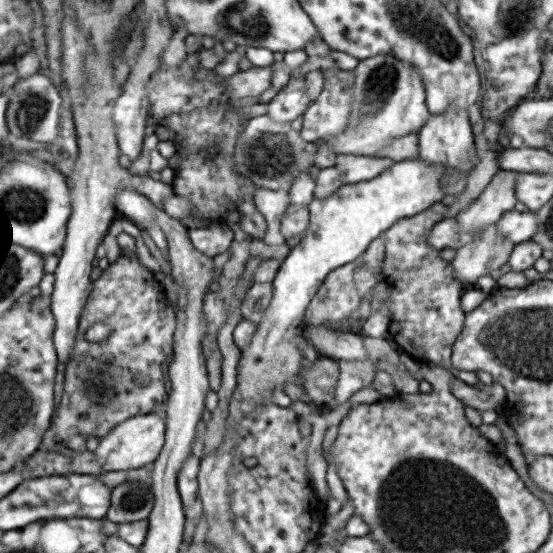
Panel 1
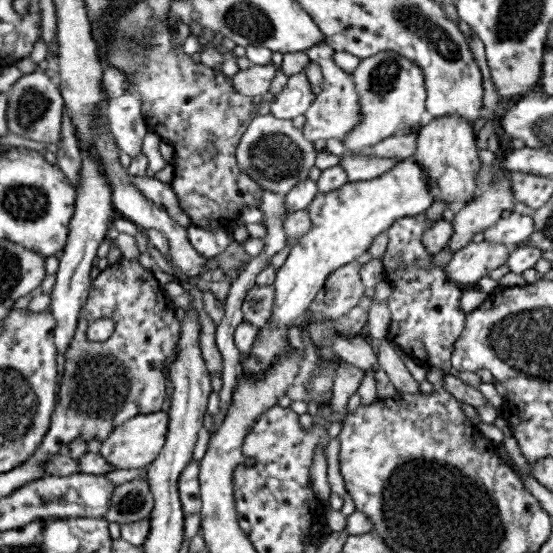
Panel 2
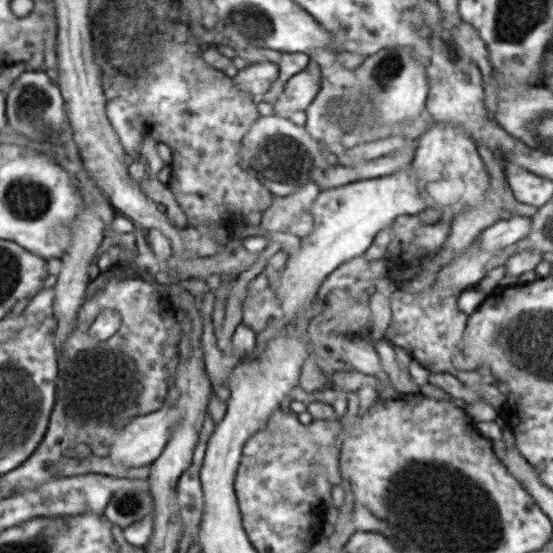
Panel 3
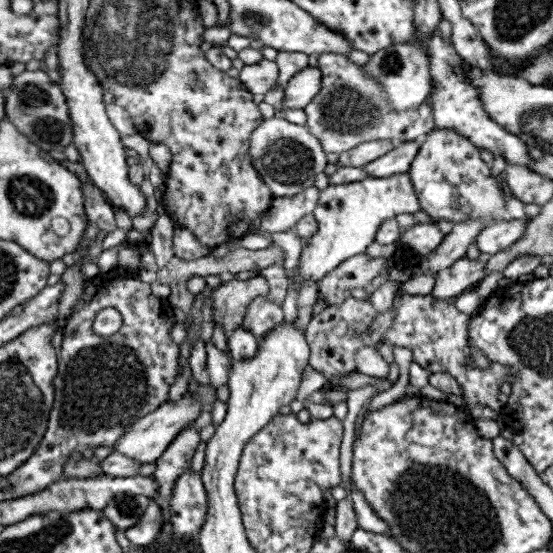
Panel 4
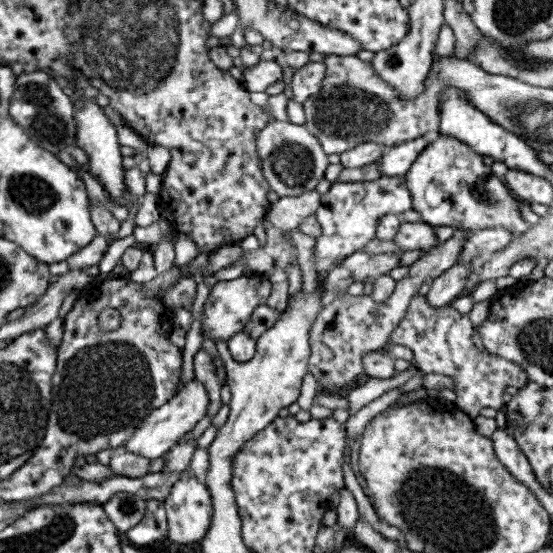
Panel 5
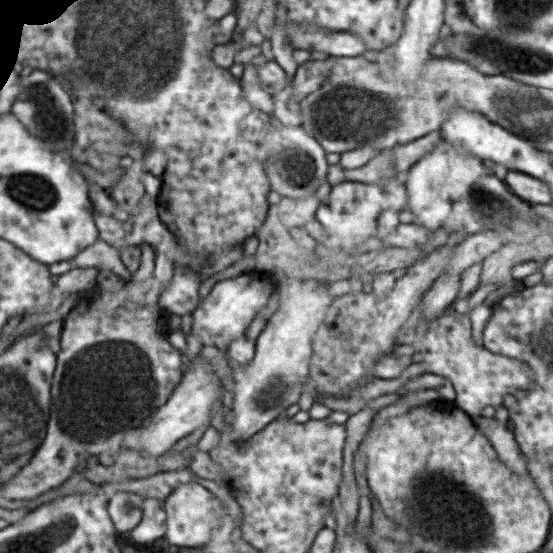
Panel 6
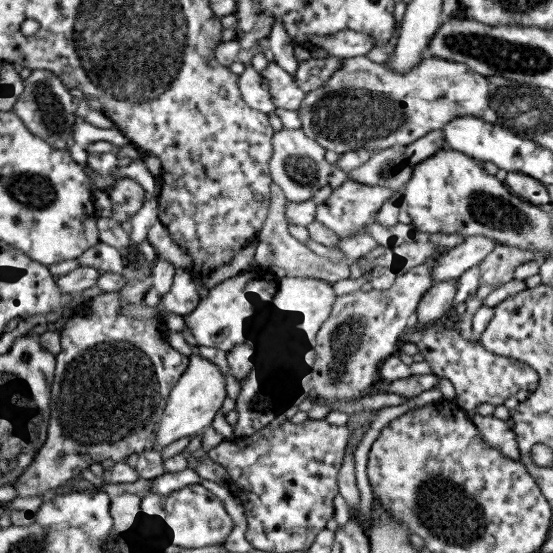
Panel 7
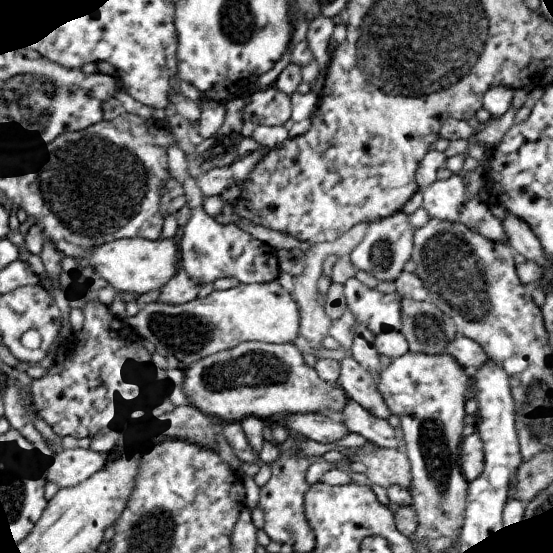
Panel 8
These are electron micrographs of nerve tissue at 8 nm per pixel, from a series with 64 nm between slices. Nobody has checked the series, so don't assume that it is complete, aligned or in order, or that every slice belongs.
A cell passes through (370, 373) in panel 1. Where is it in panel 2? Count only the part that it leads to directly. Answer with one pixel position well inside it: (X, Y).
(348, 379)

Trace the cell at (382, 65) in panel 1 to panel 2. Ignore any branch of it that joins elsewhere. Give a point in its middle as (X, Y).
(393, 94)

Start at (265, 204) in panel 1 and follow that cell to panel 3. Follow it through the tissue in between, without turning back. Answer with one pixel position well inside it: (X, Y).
(234, 313)

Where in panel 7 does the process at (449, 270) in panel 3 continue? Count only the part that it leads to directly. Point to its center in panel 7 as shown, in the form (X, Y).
(435, 305)

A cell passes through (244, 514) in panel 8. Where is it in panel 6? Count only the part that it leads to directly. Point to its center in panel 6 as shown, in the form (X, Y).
(503, 441)

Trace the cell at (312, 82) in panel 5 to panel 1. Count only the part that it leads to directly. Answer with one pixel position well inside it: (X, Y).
(291, 103)

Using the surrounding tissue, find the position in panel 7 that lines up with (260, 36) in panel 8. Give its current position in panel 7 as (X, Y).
(56, 178)

